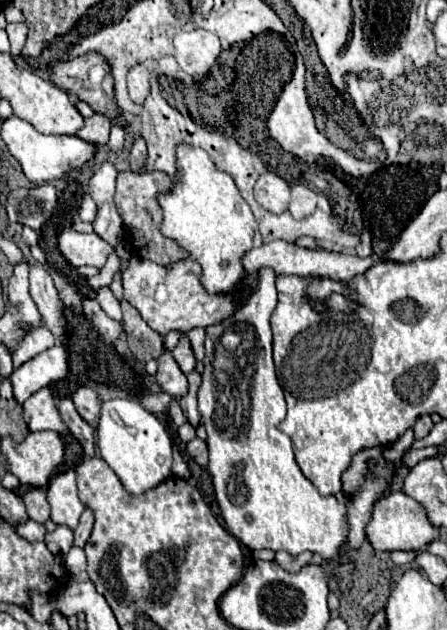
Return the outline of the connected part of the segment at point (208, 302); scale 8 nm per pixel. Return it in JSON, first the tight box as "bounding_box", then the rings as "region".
{"bounding_box":[123,256,237,336],"region":[[[133,256],[129,268],[123,270],[123,290],[125,290],[123,298],[131,306],[135,306],[141,318],[161,336],[173,330],[189,332],[193,328],[207,328],[231,316],[237,306],[237,298],[209,296],[201,286],[199,276],[201,276],[201,266],[191,258],[185,258],[165,268],[165,266],[157,266],[155,262]]]}

